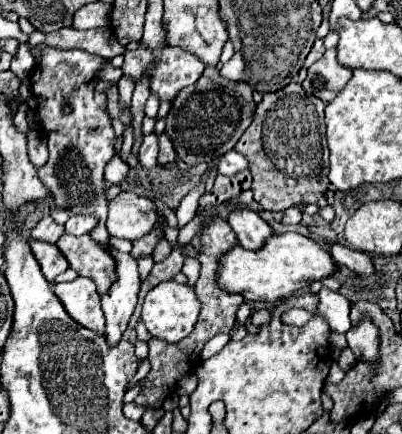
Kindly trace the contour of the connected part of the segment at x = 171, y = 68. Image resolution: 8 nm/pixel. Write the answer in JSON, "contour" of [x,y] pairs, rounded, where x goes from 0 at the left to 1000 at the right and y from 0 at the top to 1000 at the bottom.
{"contour":[[[343,108],[338,118],[318,118],[308,127],[308,150],[303,150],[303,164],[308,173],[328,177],[333,187],[343,187],[343,177],[353,173],[353,164],[373,159],[373,177],[378,177],[378,191],[373,191],[373,205],[378,214],[388,214],[403,233],[428,233],[443,210],[453,210],[458,200],[488,191],[507,164],[507,145],[483,131],[478,122],[448,113],[448,108],[408,108],[408,118],[368,118],[358,108]]]}

